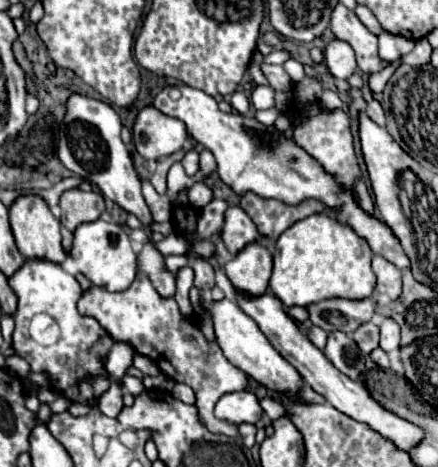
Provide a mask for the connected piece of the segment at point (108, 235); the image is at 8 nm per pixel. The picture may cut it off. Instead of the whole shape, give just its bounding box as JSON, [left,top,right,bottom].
[70,219,138,291]

